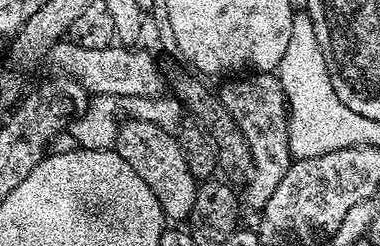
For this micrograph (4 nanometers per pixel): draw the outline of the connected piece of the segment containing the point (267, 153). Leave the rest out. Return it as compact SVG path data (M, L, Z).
M252 72L250 75L239 75L224 81L227 82L224 83L223 90L218 90L218 99L225 103L237 127L241 127L253 155L253 175L242 190L241 201L246 208L248 205L255 211L261 211L265 203L269 203L273 191L277 191L277 183L281 183L281 179L293 164L290 143L287 141L287 97L274 72Z

